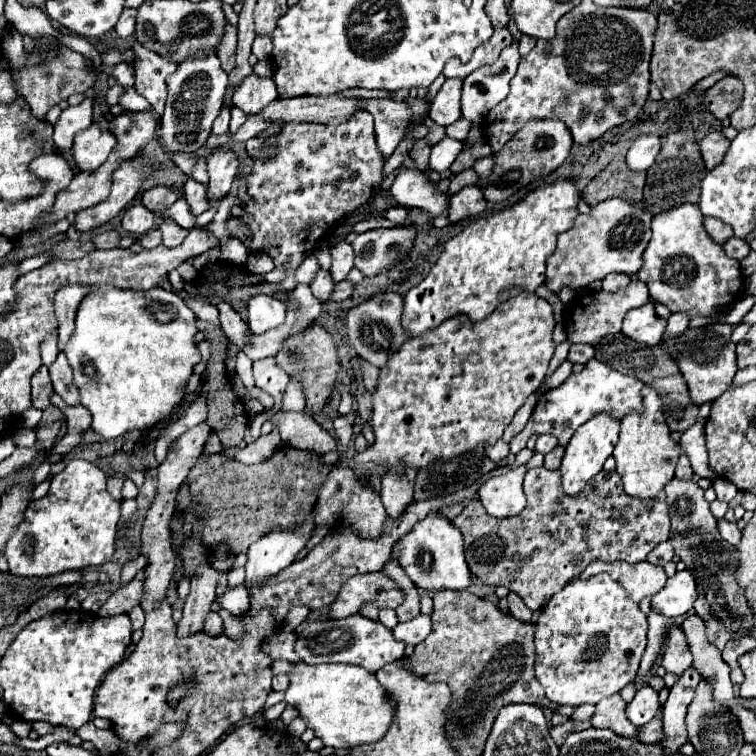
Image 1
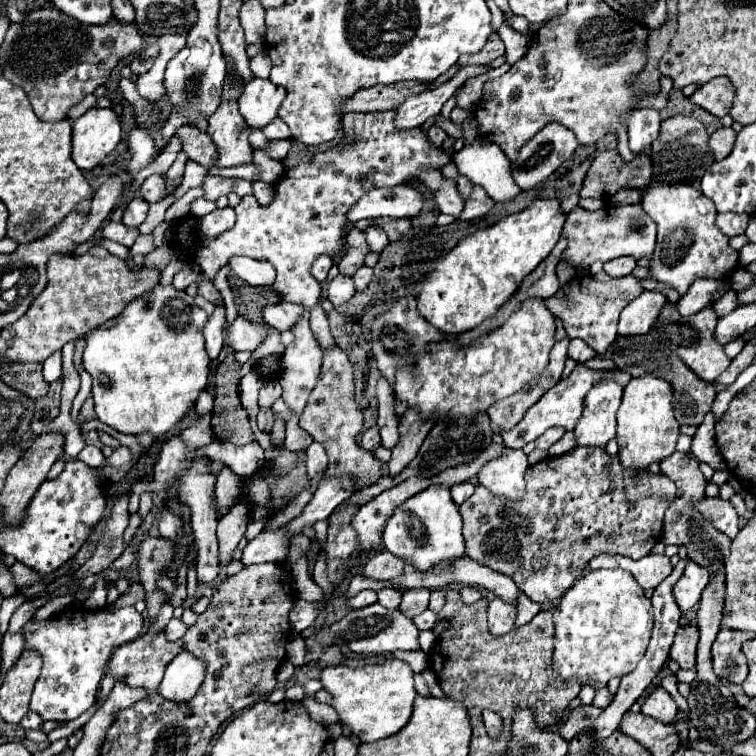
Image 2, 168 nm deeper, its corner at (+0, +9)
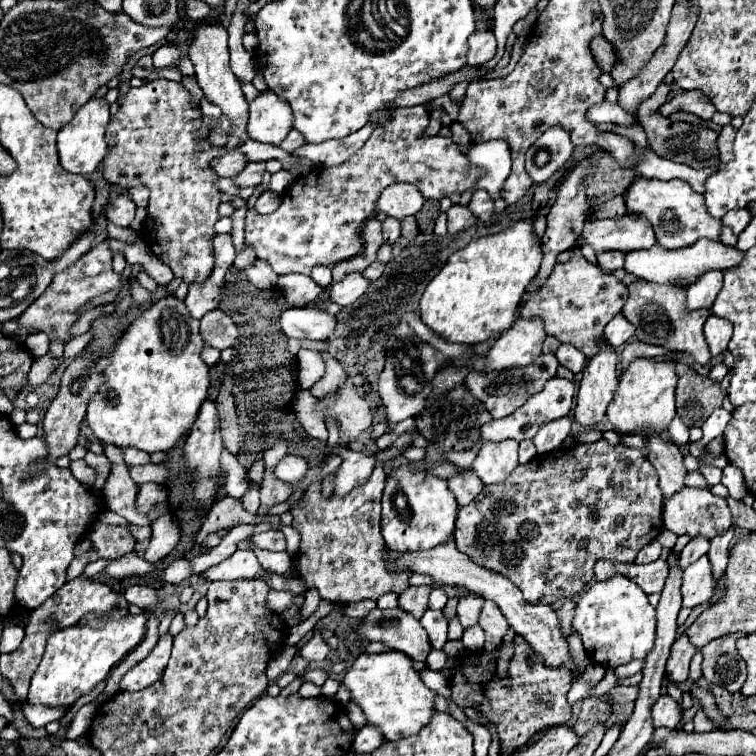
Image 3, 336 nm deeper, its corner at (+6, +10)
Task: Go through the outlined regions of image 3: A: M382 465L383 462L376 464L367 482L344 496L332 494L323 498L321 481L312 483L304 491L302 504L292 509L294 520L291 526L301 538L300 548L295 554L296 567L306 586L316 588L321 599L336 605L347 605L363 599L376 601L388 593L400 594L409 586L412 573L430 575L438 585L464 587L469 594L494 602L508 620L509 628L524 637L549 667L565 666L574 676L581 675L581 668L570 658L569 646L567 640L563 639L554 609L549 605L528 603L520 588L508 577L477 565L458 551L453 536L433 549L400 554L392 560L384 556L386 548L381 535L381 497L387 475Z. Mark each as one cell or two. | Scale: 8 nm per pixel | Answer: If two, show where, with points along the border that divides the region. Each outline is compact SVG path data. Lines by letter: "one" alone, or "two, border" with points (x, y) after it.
A: two, border (388, 559), (386, 567), (389, 570), (406, 570), (411, 573)

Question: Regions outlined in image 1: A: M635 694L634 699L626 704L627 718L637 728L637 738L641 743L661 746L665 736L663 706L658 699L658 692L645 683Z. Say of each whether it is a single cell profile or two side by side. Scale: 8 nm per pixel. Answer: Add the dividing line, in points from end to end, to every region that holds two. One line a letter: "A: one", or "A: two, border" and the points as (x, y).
A: two, border (661, 709), (647, 722), (637, 728)

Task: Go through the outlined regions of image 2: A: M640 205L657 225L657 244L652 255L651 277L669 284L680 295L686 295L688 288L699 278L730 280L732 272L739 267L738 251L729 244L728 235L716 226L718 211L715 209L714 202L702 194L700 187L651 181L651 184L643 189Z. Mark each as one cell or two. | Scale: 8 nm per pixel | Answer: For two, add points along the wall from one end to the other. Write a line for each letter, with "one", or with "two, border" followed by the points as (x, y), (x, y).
A: one

